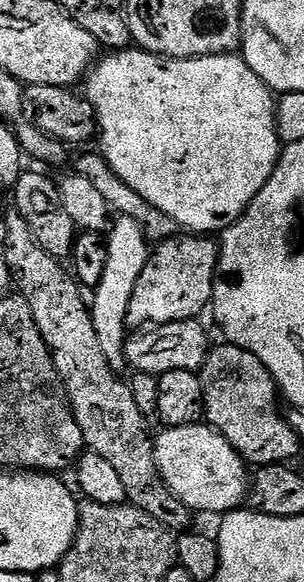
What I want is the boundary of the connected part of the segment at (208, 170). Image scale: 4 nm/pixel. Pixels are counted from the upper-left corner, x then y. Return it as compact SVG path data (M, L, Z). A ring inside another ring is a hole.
M129 46L123 50L113 51L104 61L102 60L86 77L86 85L88 84L86 98L96 111L98 141L100 140L99 155L107 160L114 174L118 174L118 178L122 178L122 182L126 182L130 190L138 190L138 194L142 194L142 198L146 198L150 206L162 210L162 214L170 214L170 218L174 218L174 222L181 229L192 234L224 233L247 210L250 202L254 202L258 190L266 186L266 182L274 174L276 163L280 160L282 141L276 129L277 97L273 90L264 84L262 78L254 74L254 70L247 65L240 54L191 56L185 60L173 60L170 56L159 56L153 52L145 52L143 48Z

